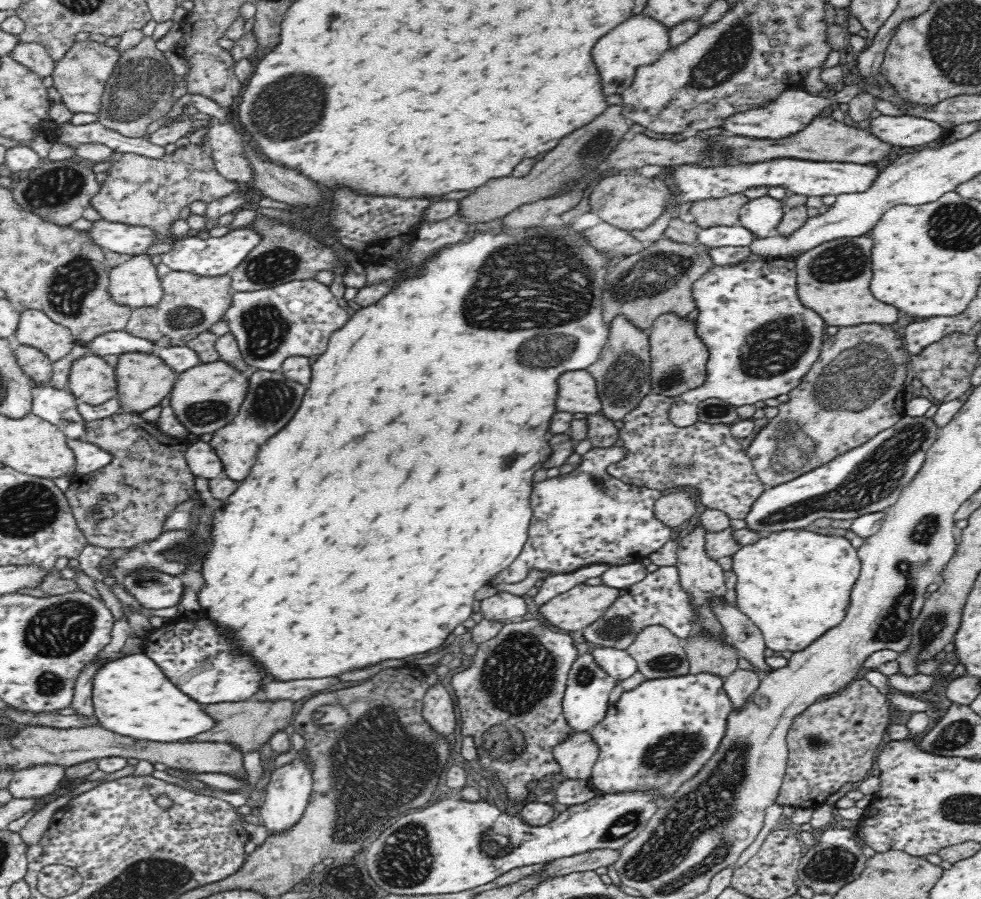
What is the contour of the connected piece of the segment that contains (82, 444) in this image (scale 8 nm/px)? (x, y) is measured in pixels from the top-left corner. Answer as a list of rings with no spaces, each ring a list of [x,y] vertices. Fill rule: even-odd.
[[[67,438],[67,444],[76,456],[76,474],[90,474],[90,472],[110,464],[113,458],[112,454],[83,439]]]

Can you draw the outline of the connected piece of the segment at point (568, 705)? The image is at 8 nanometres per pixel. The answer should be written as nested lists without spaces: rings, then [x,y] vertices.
[[[591,650],[576,658],[570,669],[563,696],[563,715],[572,733],[586,732],[599,724],[606,716],[609,707],[608,697],[614,686],[616,686],[616,680],[594,663]]]

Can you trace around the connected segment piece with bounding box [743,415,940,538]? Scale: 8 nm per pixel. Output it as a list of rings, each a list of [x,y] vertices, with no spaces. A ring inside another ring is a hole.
[[[905,415],[895,426],[876,434],[863,446],[822,467],[804,472],[794,480],[769,487],[754,501],[752,512],[743,520],[750,531],[764,538],[774,532],[804,529],[823,517],[853,520],[864,514],[884,511],[896,504],[902,488],[910,484],[924,466],[926,452],[937,440],[939,432],[934,418]]]

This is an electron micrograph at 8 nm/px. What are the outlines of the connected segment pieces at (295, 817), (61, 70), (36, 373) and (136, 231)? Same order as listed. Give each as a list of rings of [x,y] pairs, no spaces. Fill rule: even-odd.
[[[298,752],[299,756],[295,761],[283,765],[271,771],[271,777],[267,785],[266,800],[259,810],[263,826],[269,834],[280,834],[292,828],[302,816],[310,794],[312,794],[312,777],[309,764],[305,760],[303,753]]]
[[[75,42],[68,52],[60,59],[55,61],[52,71],[53,87],[61,94],[62,103],[72,113],[86,112],[88,114],[98,114],[102,106],[102,94],[105,91],[106,81],[112,76],[112,70],[118,68],[120,51],[100,44],[100,42]]]
[[[20,344],[15,355],[22,370],[35,384],[46,384],[52,379],[53,362],[41,350]]]
[[[103,218],[92,223],[93,227],[88,230],[92,241],[107,252],[144,255],[150,246],[160,243],[154,239],[154,231],[150,227],[108,222]]]

